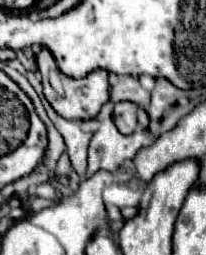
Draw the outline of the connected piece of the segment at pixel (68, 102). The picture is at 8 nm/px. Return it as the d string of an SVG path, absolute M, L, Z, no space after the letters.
M42 48L42 52L36 56L36 64L38 70L42 74L42 86L44 86L44 96L50 102L50 106L66 120L88 120L88 118L96 118L96 114L100 112L102 104L108 102L108 72L104 70L94 70L90 72L86 78L76 80L70 76L64 76L58 68L56 62L52 58L52 54Z

